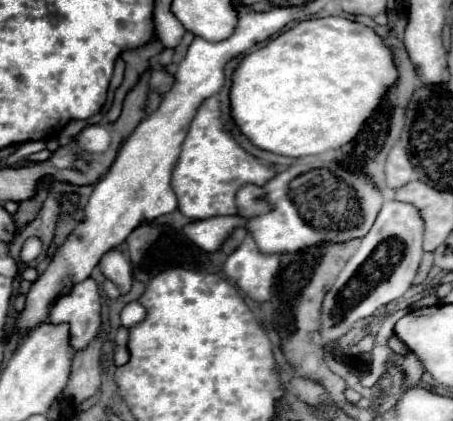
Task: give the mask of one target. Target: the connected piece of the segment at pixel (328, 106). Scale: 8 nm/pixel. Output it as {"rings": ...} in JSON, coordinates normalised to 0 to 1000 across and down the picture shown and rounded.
{"rings":[[[746,38],[671,48],[530,143],[512,176],[508,271],[530,318],[574,356],[640,375],[715,366],[781,333],[874,185],[861,114],[817,67]]]}

